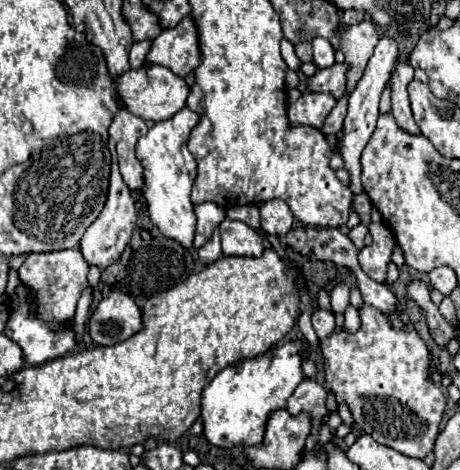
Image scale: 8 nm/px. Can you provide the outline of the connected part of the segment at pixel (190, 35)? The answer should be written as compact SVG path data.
M185 17L175 29L165 29L147 53L153 65L163 65L179 77L187 77L193 69L199 67L199 41L197 29L191 17Z

